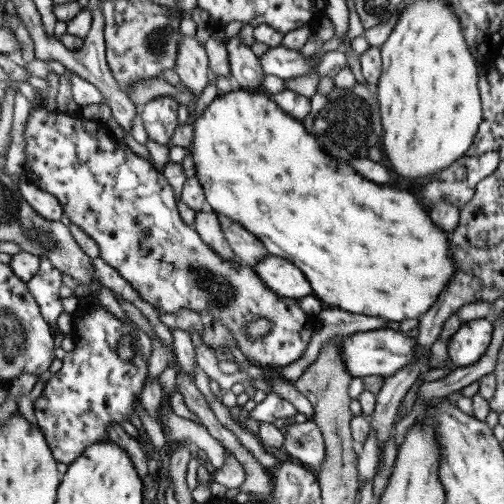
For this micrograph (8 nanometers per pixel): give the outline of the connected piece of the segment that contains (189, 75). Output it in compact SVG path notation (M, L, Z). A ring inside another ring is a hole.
M182 34L178 42L173 70L178 80L187 90L190 90L194 98L198 98L207 85L207 67L208 60L203 46L194 36Z

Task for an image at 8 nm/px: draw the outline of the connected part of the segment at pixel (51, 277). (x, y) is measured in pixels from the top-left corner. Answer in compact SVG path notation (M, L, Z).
M41 256L37 272L26 282L29 294L36 300L40 315L48 325L56 324L57 316L62 313L58 295L62 277L58 270Z

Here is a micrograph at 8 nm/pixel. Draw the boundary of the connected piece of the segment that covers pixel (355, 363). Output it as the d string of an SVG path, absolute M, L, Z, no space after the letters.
M396 327L354 332L341 342L340 357L352 378L371 376L371 374L385 378L400 371L409 363L416 363L415 347L414 339L411 339L406 333L399 332Z

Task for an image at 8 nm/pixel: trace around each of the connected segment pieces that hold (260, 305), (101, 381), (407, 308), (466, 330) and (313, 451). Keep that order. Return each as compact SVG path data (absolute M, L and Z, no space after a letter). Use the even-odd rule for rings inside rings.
M37 106L30 110L25 124L23 124L22 136L25 141L25 149L23 150L24 168L30 182L37 186L37 188L48 192L56 198L58 204L61 206L61 211L67 215L67 218L97 244L99 247L98 257L101 258L105 264L115 269L137 291L137 294L141 296L143 300L150 302L161 314L174 313L181 307L187 307L189 310L193 310L193 312L198 312L202 318L209 316L209 318L219 321L223 326L229 329L229 332L236 340L237 348L246 356L247 362L251 365L274 365L281 367L296 361L301 356L312 335L316 319L312 318L312 316L305 315L303 310L297 307L296 299L277 296L274 292L271 292L271 289L267 288L262 283L260 277L255 274L252 267L235 260L222 260L216 252L213 252L213 250L200 239L200 236L195 230L187 227L187 225L181 221L181 218L178 216L175 200L173 199L173 191L171 186L165 181L165 177L163 177L160 172L157 172L149 161L135 155L135 153L128 148L121 148L120 144L112 139L105 124L85 119L79 113L49 113L44 108ZM258 318L264 318L271 322L271 335L264 340L249 340L244 333L245 327Z
M101 305L99 309L87 310L79 306L73 316L70 334L73 349L65 352L61 368L43 384L41 394L33 404L36 425L43 433L52 458L65 465L78 458L87 446L95 442L109 442L111 424L130 422L136 413L135 398L147 377L146 361L137 350L130 360L116 353L116 344L123 335L131 335L132 347L137 347L137 337L131 326L117 321Z
M234 87L228 93L216 95L209 106L195 119L192 145L188 153L192 155L195 165L195 178L202 186L206 205L215 214L230 218L251 233L264 247L269 255L287 259L293 263L310 284L310 289L320 302L325 302L335 309L351 314L361 314L391 321L394 325L407 318L418 318L435 302L441 290L448 284L454 270L454 258L448 255L449 232L440 229L428 216L428 209L421 206L419 199L412 193L395 189L384 184L373 184L359 174L355 174L349 164L336 162L322 148L322 140L309 134L302 121L282 111L271 97L250 90Z
M484 318L461 323L446 341L448 360L454 367L469 366L484 354L492 335L492 324Z
M311 420L294 423L285 430L283 448L288 455L296 458L302 465L307 464L315 470L325 458L325 447L317 425Z

